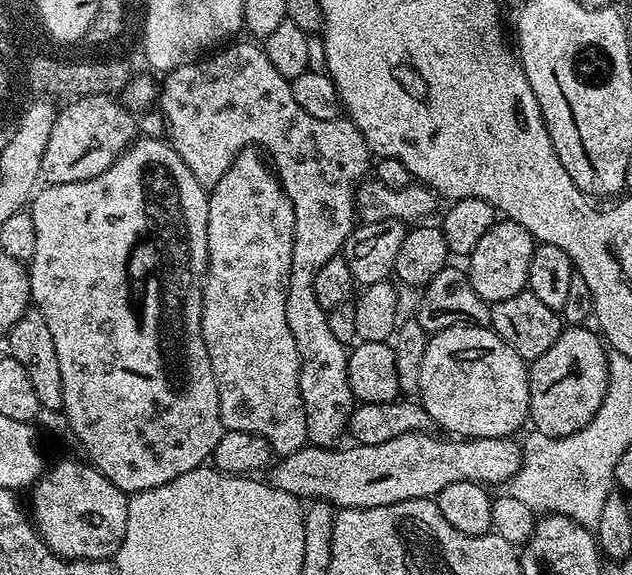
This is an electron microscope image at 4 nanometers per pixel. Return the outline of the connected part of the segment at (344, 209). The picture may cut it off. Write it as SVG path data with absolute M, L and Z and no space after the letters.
M247 41L240 42L237 46L225 45L197 61L167 71L158 90L158 107L164 113L164 122L168 125L167 141L174 152L182 156L186 168L194 172L194 180L198 180L200 186L211 188L218 184L218 180L222 180L222 176L226 176L232 166L233 158L242 150L259 148L270 159L280 186L294 208L294 248L288 281L286 320L290 324L290 332L294 332L294 344L300 357L300 395L302 408L306 412L308 442L314 446L332 448L339 443L336 441L340 437L345 437L354 409L348 379L350 350L345 343L334 337L334 332L330 332L328 315L314 296L314 276L318 276L318 268L322 268L326 260L337 257L343 251L344 241L357 225L356 187L369 177L374 155L360 129L350 120L343 117L335 118L332 122L318 120L318 116L310 116L310 112L302 109L298 100L294 100L291 81L284 78L282 72L274 68L274 64L270 64L270 56L266 56L263 45Z

